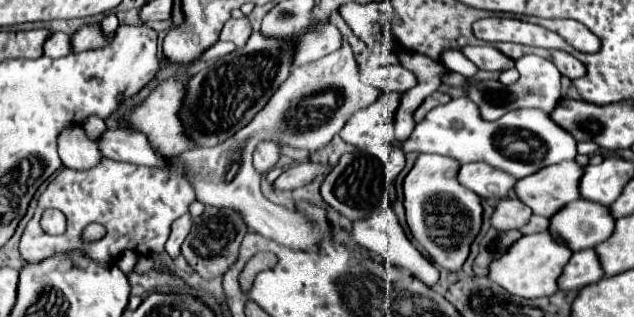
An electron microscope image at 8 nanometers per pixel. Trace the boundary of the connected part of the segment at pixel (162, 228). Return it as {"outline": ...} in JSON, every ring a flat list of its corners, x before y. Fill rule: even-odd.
{"outline":[[102,159,96,167,86,171,60,169,56,179,40,195,36,213,28,221,22,233,20,255,24,261,30,263,72,249,82,249,100,263,114,263,126,249,132,249,134,253,140,255,162,255,172,221,188,213,188,205,192,201,194,201,194,189,190,181,182,173,170,171,168,167,150,169,150,167],[44,209,60,209,66,215,68,219,66,233,52,237,42,231,38,221],[90,223,104,225,106,235,98,241,82,239,82,231]]}

